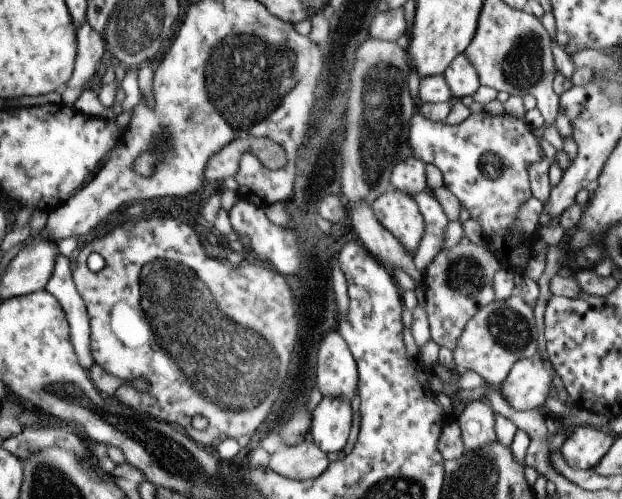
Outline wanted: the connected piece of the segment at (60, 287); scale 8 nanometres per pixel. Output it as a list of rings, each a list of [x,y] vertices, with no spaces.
[[[63,253],[56,257],[56,266],[46,290],[62,303],[80,364],[85,369],[90,369],[95,362],[91,353],[90,315],[87,304],[76,286],[71,259]]]

